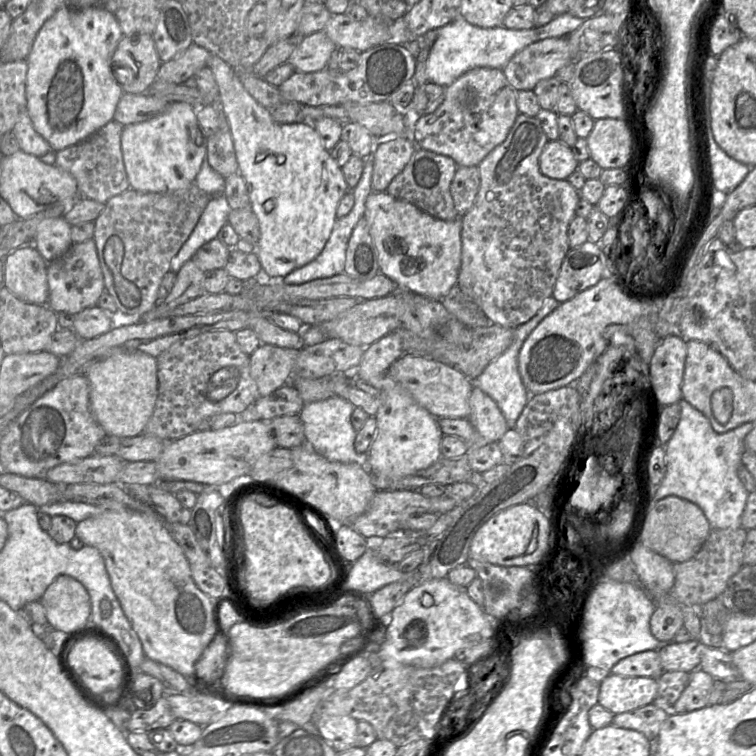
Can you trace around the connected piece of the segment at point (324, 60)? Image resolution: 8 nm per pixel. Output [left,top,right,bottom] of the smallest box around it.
[287,31,337,72]

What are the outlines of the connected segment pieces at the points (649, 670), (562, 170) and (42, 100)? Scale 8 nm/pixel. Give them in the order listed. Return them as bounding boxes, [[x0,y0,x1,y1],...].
[[610,650,664,679],[539,139,579,180],[26,7,124,151]]

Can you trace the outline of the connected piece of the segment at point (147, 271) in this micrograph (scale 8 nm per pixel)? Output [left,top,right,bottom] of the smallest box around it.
[93,183,209,322]

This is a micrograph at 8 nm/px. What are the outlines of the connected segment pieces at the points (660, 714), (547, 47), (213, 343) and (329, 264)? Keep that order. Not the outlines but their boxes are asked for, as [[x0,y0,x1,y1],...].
[[612,704,669,741],[503,37,574,90],[142,331,259,442],[281,157,373,284]]

